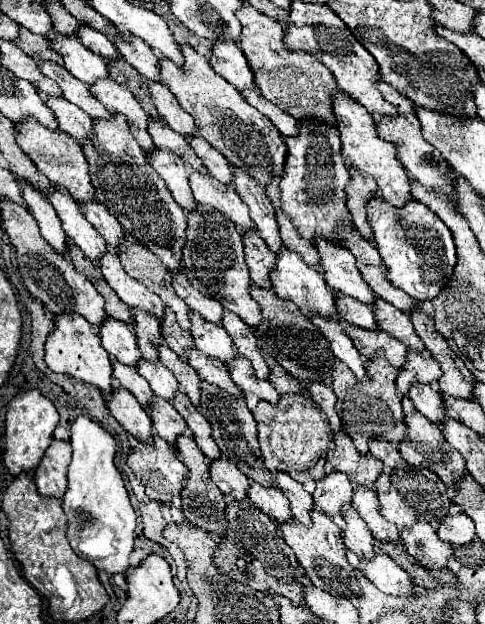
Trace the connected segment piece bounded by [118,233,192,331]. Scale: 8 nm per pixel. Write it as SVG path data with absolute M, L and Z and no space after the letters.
M126 233L124 243L120 245L118 257L126 273L138 279L150 291L154 291L164 301L164 305L176 313L180 327L190 331L192 325L190 325L188 307L180 297L176 297L172 289L172 273L166 269L166 265L128 233Z

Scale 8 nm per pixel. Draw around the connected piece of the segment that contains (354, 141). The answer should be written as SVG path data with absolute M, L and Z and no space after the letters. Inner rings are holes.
M338 91L336 97L332 99L332 107L334 107L336 121L338 121L342 155L348 161L348 165L372 175L378 183L380 197L384 197L388 203L392 203L396 207L404 207L408 201L412 201L414 197L410 193L410 177L408 177L404 165L400 163L400 159L396 157L396 145L384 141L376 133L374 117L360 103L356 103L350 95L346 95L342 91Z

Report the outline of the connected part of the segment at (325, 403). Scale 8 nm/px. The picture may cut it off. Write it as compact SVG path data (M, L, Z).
M306 383L306 389L310 391L310 397L314 399L314 403L326 413L332 431L338 433L342 429L342 421L336 413L336 395L334 395L334 391L324 383Z

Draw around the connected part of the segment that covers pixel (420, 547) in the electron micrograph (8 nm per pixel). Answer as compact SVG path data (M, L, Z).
M418 521L414 527L404 529L402 541L406 551L430 571L448 571L448 561L454 557L454 547L438 541L436 531L426 521Z

